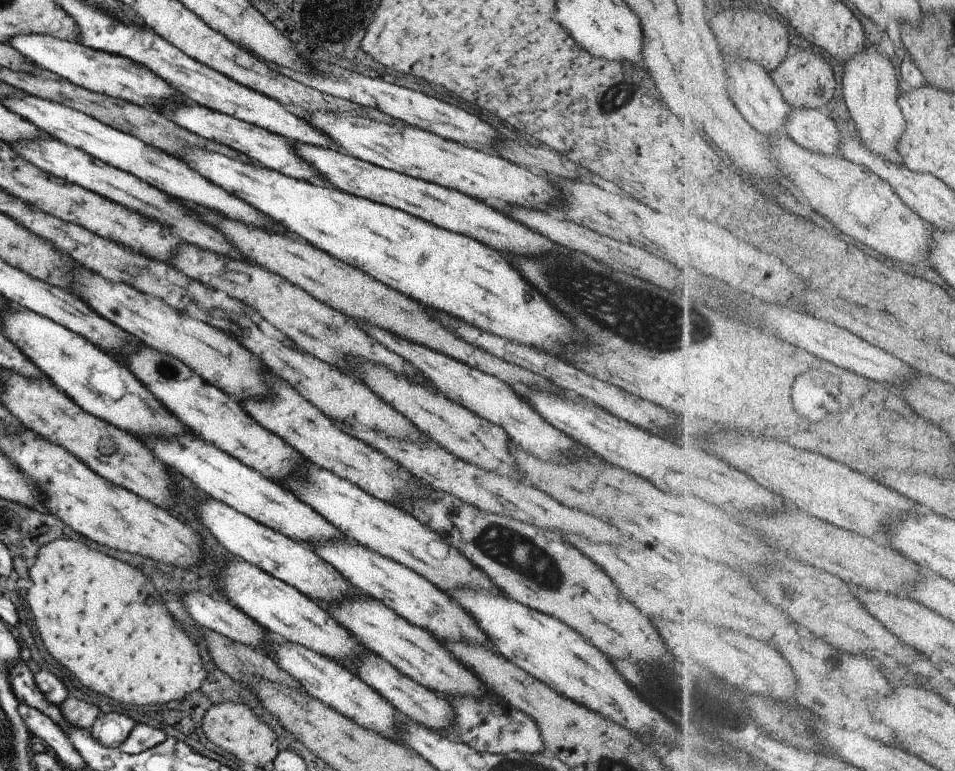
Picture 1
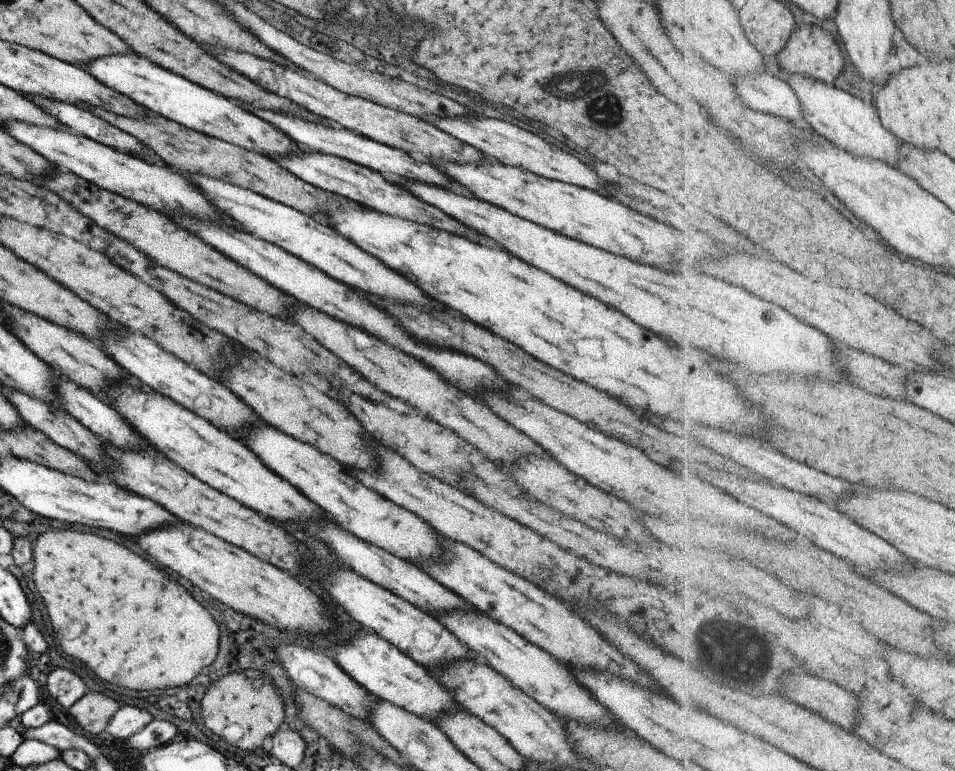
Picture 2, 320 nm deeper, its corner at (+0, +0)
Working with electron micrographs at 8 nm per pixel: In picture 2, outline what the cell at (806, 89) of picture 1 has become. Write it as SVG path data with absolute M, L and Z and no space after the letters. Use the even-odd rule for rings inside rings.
M804 24L794 30L783 50L777 54L777 64L788 73L810 76L812 79L833 84L843 72L845 56L831 32L816 25Z

